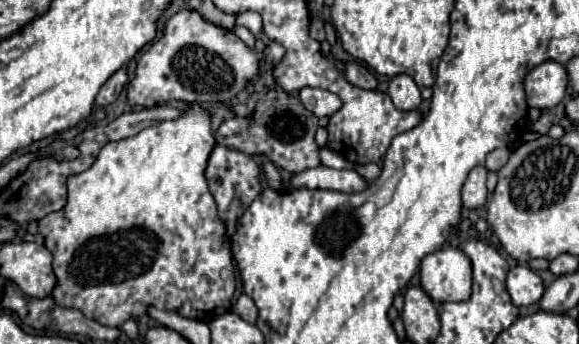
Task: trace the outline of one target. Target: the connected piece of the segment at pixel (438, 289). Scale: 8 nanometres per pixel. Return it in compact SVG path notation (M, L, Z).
M454 247L426 255L420 263L420 287L434 303L466 301L472 289L470 259Z

